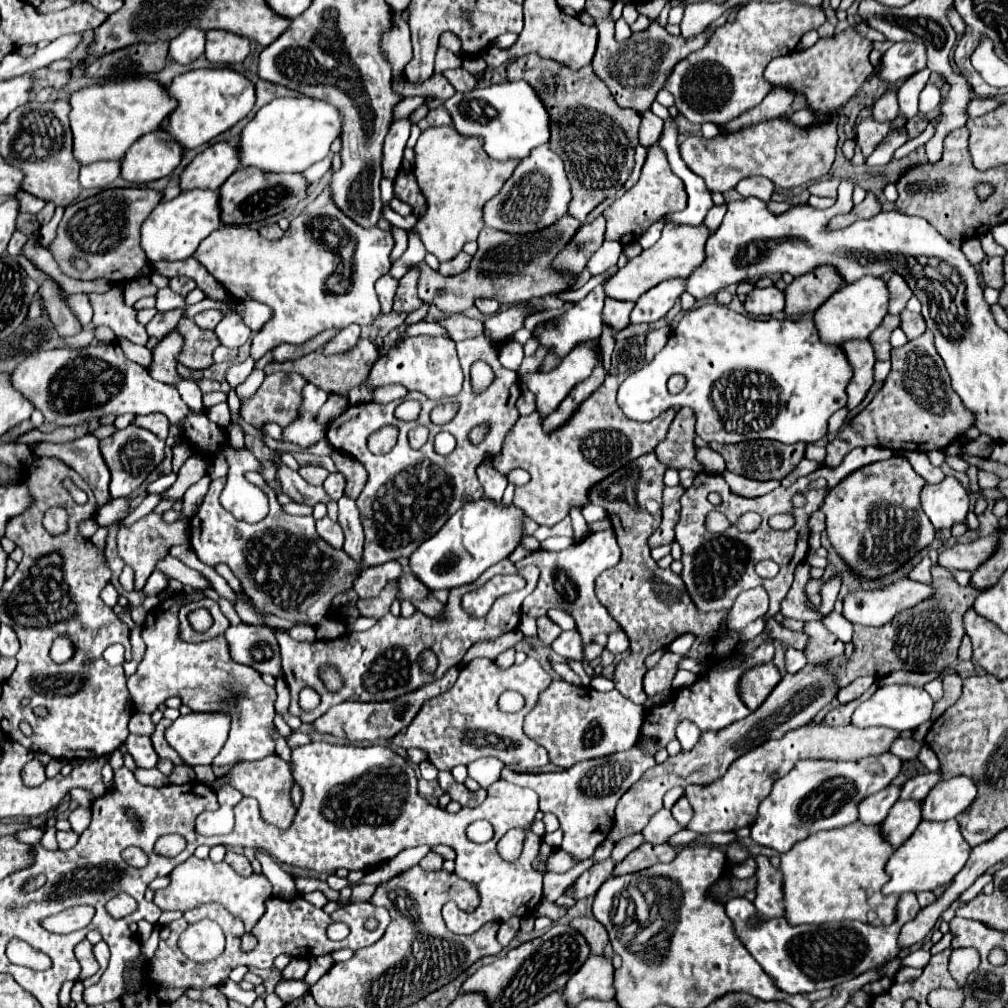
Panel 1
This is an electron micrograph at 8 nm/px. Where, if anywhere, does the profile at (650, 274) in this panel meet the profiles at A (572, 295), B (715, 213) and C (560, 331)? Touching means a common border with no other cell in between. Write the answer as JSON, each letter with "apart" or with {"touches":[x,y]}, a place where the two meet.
{"A":{"touches":[611,276]},"B":{"touches":[707,227]},"C":{"touches":[604,289]}}

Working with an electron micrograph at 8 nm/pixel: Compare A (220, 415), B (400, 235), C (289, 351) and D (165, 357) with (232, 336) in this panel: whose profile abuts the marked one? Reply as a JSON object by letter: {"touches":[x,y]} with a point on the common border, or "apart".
{"A":"apart","B":"apart","C":"apart","D":"apart"}

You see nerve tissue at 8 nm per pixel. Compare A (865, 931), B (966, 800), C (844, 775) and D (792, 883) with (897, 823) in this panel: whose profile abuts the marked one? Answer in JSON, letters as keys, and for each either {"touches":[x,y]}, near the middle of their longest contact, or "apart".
{"A":"apart","B":{"touches":[921,810]},"C":"apart","D":{"touches":[885,837]}}

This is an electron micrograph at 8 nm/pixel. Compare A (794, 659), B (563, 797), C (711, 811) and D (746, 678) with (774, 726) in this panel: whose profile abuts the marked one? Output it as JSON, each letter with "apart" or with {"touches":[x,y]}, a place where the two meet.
{"A":{"touches":[798,672]},"B":{"touches":[623,795]},"C":{"touches":[745,753]},"D":{"touches":[766,696]}}

